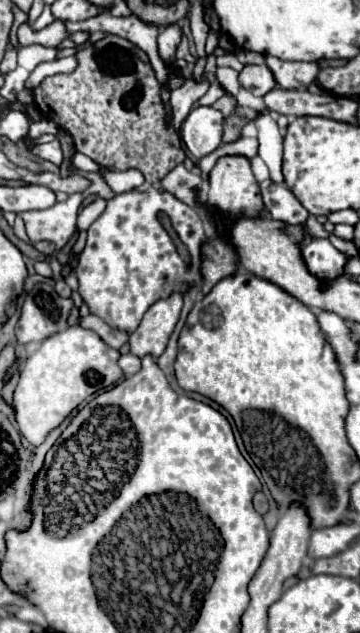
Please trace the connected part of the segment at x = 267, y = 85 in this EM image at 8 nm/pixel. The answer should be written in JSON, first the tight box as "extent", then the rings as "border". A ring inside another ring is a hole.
{"extent":[239,64,277,96],"border":[[[267,64],[245,66],[239,72],[239,84],[245,86],[255,96],[265,96],[267,92],[271,92],[277,86],[277,82],[275,82]]]}

